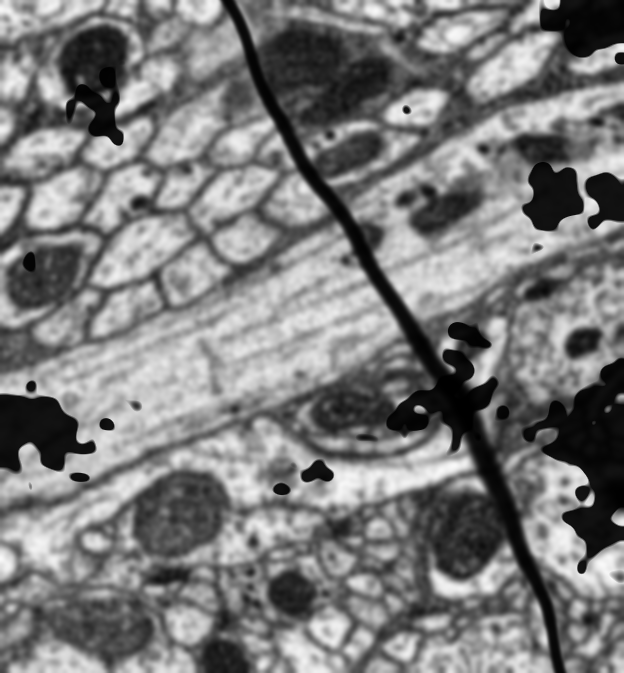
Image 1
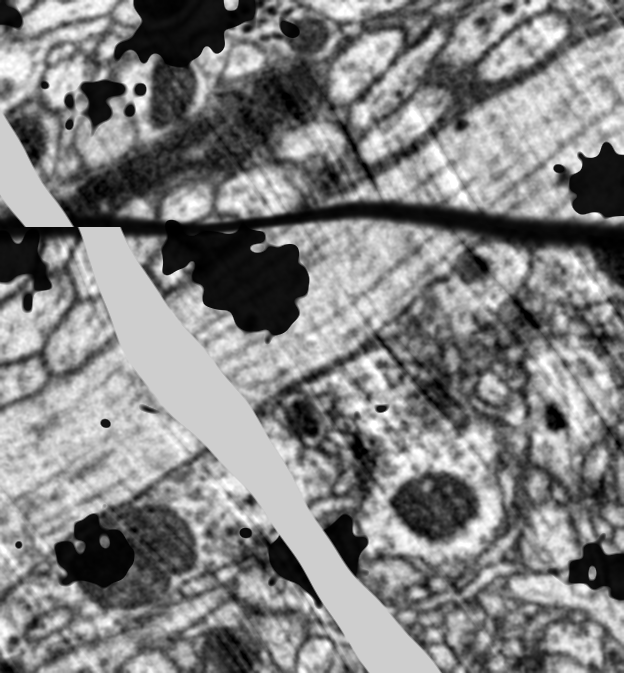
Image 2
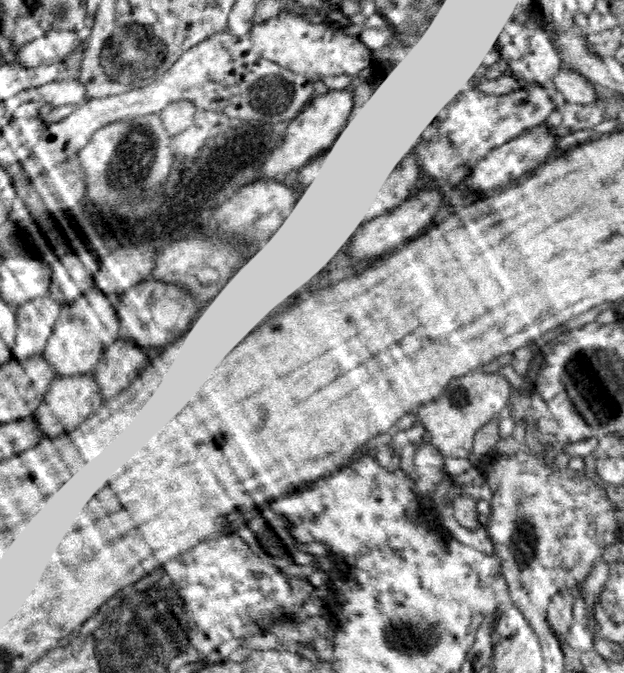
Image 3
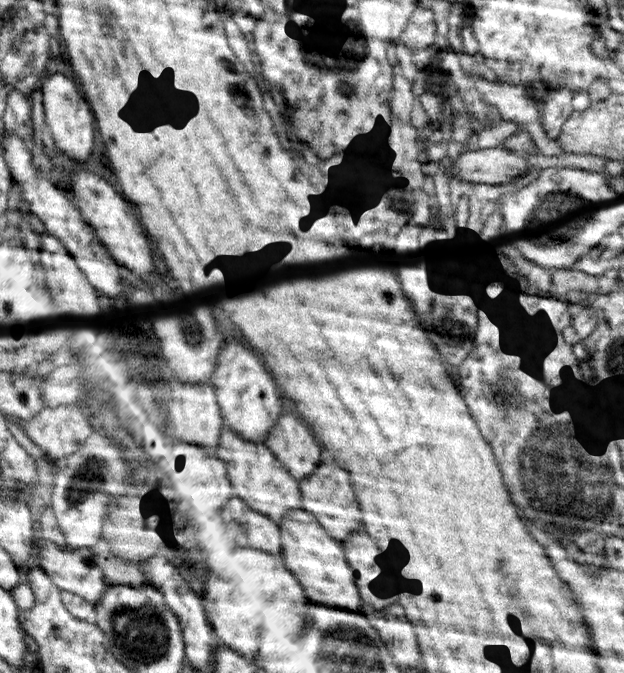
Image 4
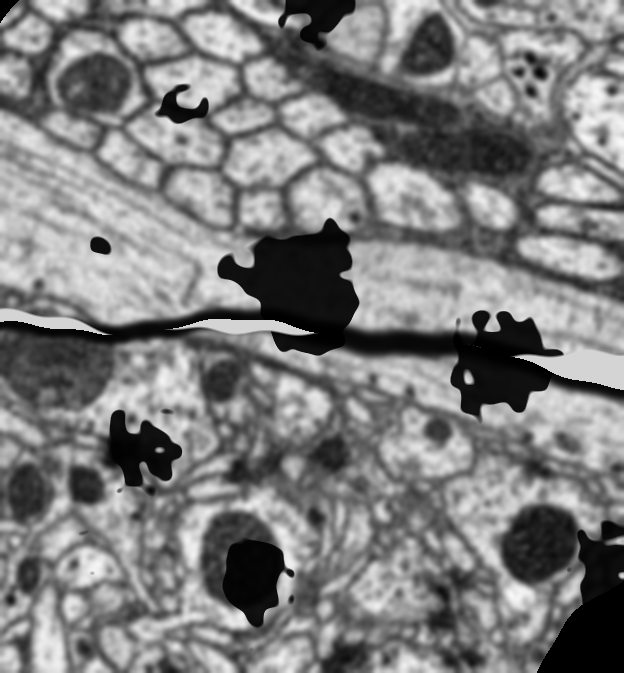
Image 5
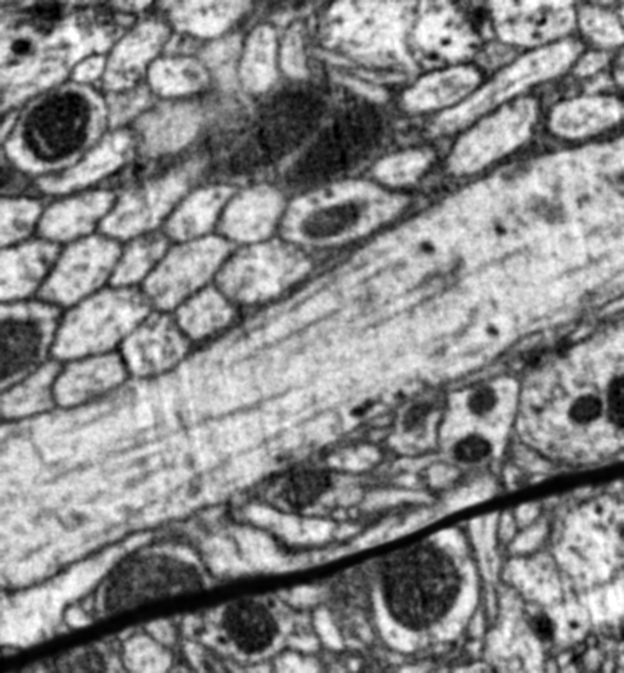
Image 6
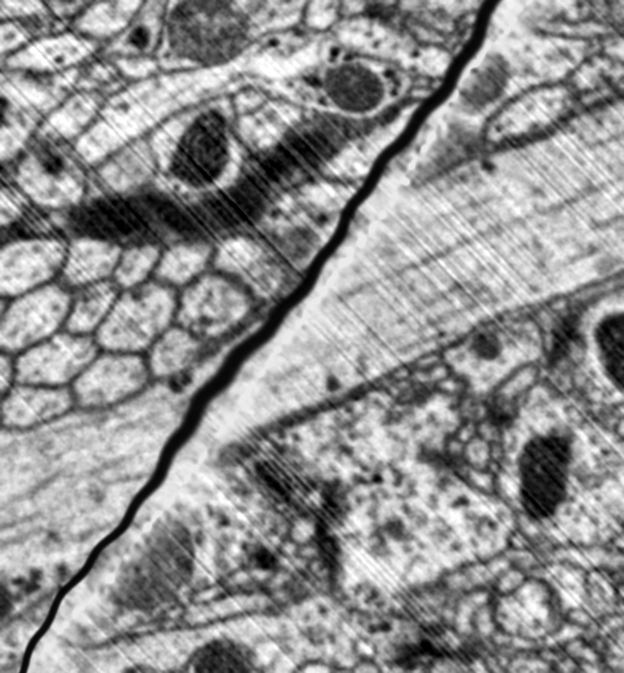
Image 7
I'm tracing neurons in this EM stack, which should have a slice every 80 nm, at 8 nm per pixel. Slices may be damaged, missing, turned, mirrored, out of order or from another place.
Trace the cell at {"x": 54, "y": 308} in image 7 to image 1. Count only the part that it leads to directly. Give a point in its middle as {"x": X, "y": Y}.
{"x": 128, "y": 193}

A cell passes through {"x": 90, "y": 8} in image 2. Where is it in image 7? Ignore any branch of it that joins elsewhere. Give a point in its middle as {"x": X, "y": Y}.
{"x": 53, "y": 53}

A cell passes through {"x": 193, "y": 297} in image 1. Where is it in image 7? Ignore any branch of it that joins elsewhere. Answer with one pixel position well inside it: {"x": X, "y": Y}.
{"x": 116, "y": 375}

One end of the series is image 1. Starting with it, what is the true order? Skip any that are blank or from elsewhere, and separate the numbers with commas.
1, 6, 4, 5, 2, 3, 7

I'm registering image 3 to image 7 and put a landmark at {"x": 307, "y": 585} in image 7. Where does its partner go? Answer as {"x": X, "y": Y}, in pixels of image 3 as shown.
{"x": 309, "y": 653}

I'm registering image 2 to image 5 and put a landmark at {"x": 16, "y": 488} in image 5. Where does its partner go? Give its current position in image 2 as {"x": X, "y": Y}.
{"x": 218, "y": 660}

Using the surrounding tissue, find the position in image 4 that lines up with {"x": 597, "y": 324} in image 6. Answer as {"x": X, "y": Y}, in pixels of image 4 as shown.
{"x": 265, "y": 83}

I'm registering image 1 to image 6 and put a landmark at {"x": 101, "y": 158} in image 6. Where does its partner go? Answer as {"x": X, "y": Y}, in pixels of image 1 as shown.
{"x": 132, "y": 94}

